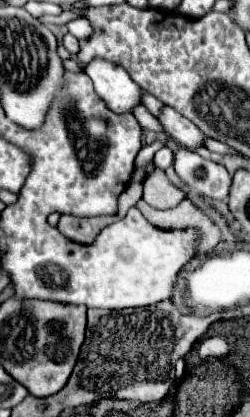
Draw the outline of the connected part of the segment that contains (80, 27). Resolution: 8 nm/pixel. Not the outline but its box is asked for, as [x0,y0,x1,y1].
[67,17,95,41]

